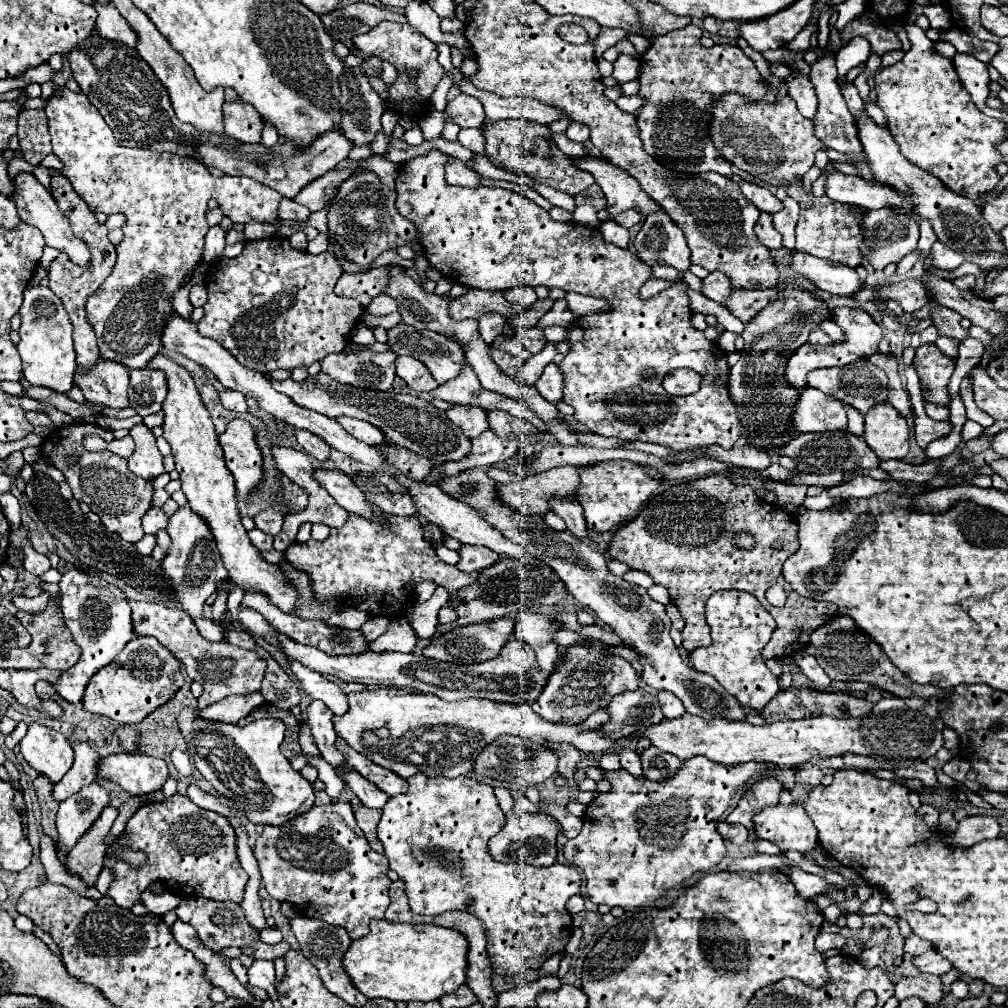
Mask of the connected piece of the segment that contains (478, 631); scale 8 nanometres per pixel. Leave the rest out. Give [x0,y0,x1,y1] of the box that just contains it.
[424,618,514,664]

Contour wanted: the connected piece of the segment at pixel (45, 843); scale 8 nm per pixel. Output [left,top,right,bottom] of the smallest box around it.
[40,836,102,900]

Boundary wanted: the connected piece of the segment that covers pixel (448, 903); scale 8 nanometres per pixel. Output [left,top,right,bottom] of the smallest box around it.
[378,774,582,974]

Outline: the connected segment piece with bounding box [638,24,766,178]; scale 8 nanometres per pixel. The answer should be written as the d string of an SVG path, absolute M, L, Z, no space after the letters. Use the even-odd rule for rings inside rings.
M690 24L688 28L674 30L670 34L658 36L652 46L642 54L640 58L640 96L646 100L644 108L638 116L638 128L640 138L644 144L644 150L650 156L656 156L660 164L666 168L680 172L680 174L702 174L702 172L718 172L722 176L732 176L732 164L722 160L718 150L712 146L712 140L708 136L708 112L710 102L720 98L726 92L738 92L746 96L748 100L762 100L766 96L766 88L758 82L758 70L754 62L734 44L716 44L712 48L704 48L700 44L702 28Z

